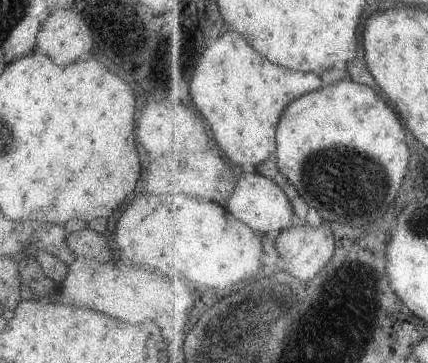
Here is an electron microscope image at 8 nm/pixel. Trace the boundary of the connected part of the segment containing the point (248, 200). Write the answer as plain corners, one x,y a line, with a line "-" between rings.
252,169
241,170
238,182
239,188
230,200
231,213
239,220
243,220
251,228
264,234
275,232
275,230
279,230
281,233
283,230
298,224
294,202
291,200
290,194
287,194
287,191
283,190
278,182

